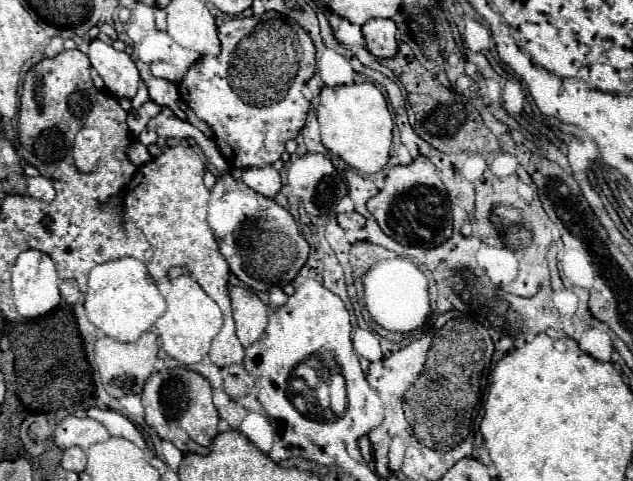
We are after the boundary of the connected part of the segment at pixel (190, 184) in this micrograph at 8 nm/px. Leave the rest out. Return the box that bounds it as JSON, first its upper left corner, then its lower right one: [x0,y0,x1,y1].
[125,145,245,367]

